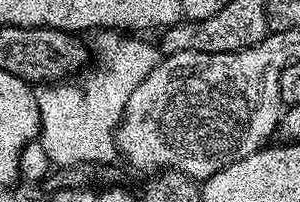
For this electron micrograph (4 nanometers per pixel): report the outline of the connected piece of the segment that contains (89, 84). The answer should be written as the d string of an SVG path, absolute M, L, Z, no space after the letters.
M100 31L95 37L94 64L83 76L59 83L44 83L35 90L40 116L38 139L49 162L56 167L78 164L103 167L107 161L117 160L116 128L124 117L126 103L130 103L134 87L138 87L162 59L159 48L153 42L151 45L143 41L140 35Z

